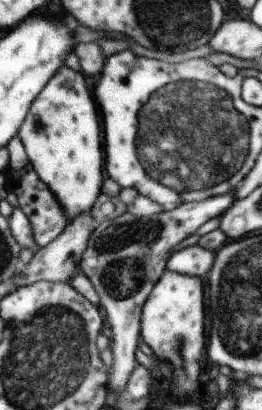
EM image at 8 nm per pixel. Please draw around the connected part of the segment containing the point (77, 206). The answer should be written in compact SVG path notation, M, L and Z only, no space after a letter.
M60 67L62 73L46 85L46 93L34 101L26 125L21 125L18 136L26 149L38 177L45 182L54 197L61 202L66 219L72 221L88 213L97 203L102 185L102 145L96 103L88 89L86 77L70 67Z

